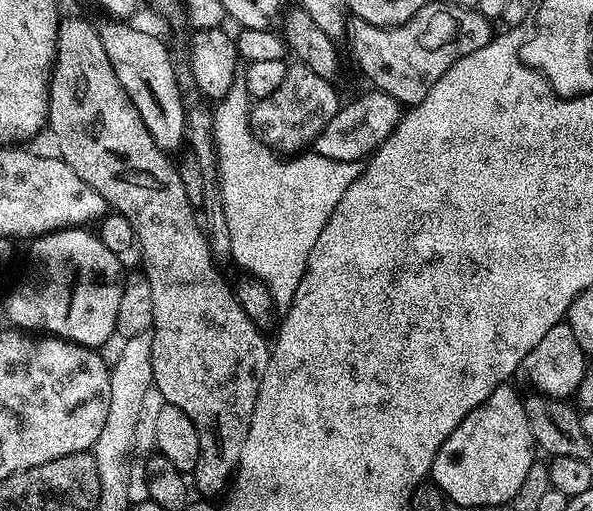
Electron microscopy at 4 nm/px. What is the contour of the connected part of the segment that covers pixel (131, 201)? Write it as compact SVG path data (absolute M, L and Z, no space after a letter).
M65 16L61 20L58 39L56 40L56 63L52 68L52 80L48 87L48 119L46 125L49 130L52 128L52 133L56 136L57 143L60 144L58 156L76 172L78 179L90 183L90 187L94 187L94 191L101 193L115 212L126 215L126 219L130 219L130 223L134 227L138 253L140 249L140 257L144 260L142 271L150 283L150 292L154 298L154 319L151 327L152 384L155 392L160 392L167 404L178 407L183 411L192 420L194 427L198 431L200 436L200 456L196 458L196 468L194 470L194 476L196 476L196 481L194 477L195 488L197 485L204 492L201 494L204 495L220 492L220 494L223 494L229 488L236 472L236 467L240 464L242 443L246 443L246 435L250 431L250 419L254 411L254 403L258 399L260 384L266 375L270 341L269 338L266 339L260 334L263 333L261 326L256 325L247 317L246 311L243 310L239 299L235 295L233 286L228 286L227 279L220 274L219 267L212 262L212 249L200 238L200 225L196 222L195 215L192 214L192 205L188 202L188 189L184 186L184 181L180 178L179 171L172 166L172 161L168 158L171 156L165 150L160 149L158 143L154 143L146 123L142 123L142 115L138 115L130 95L126 95L122 83L118 83L118 75L114 75L114 67L106 55L106 47L102 47L99 28L95 24L91 25L84 17Z

